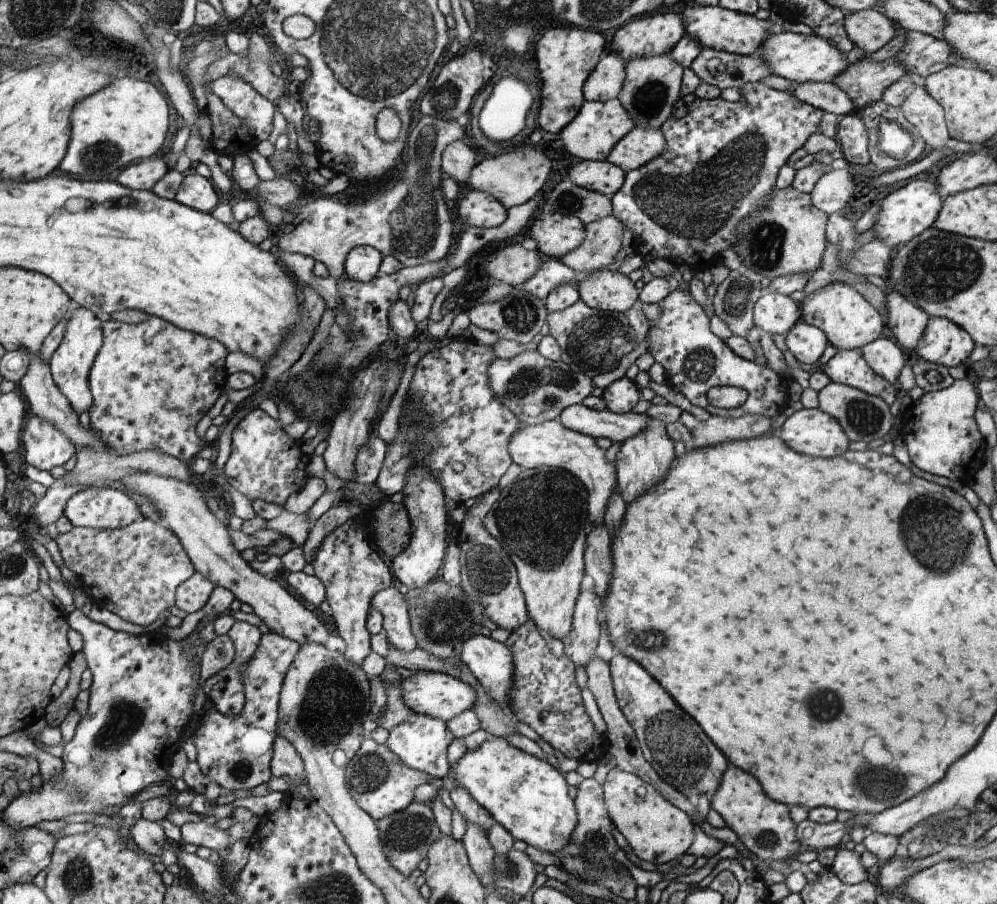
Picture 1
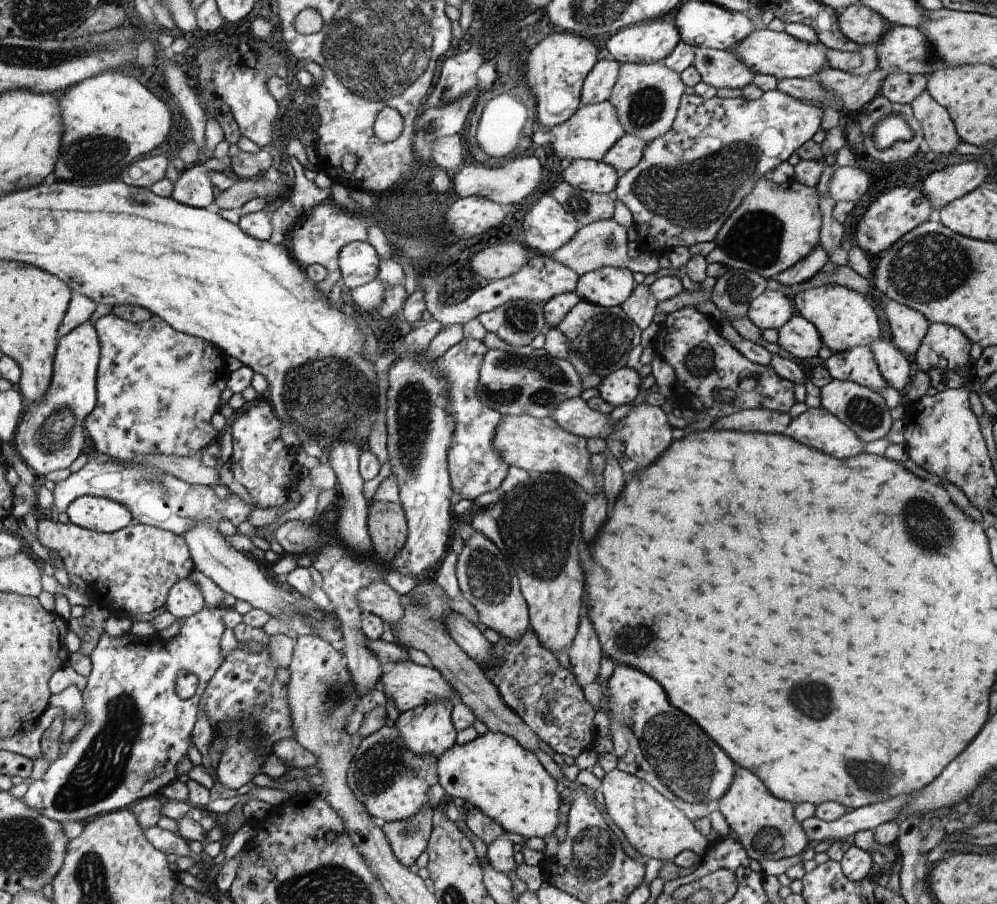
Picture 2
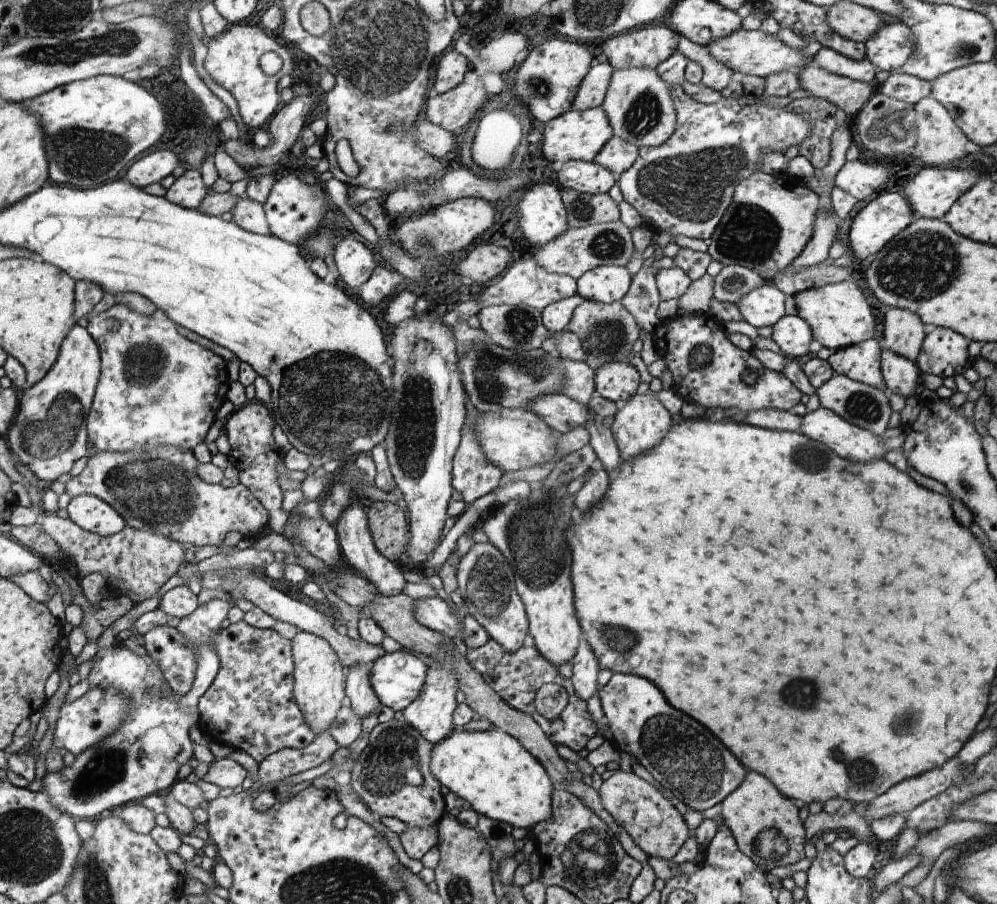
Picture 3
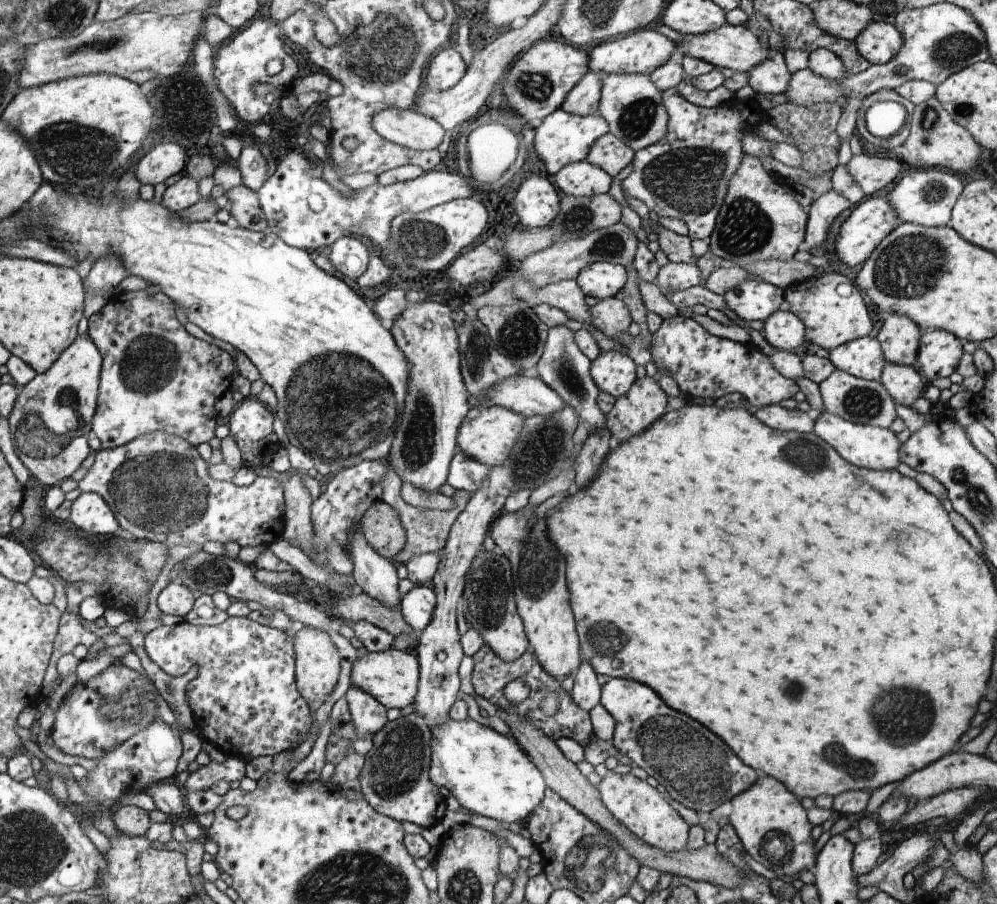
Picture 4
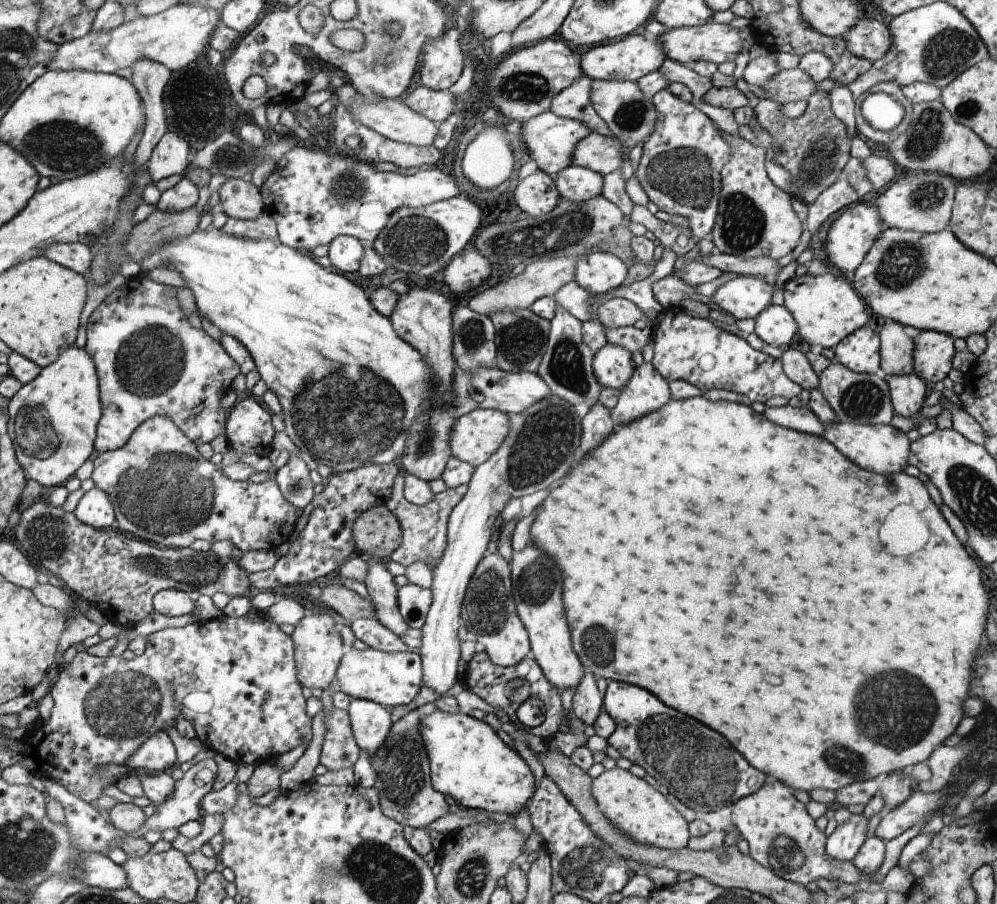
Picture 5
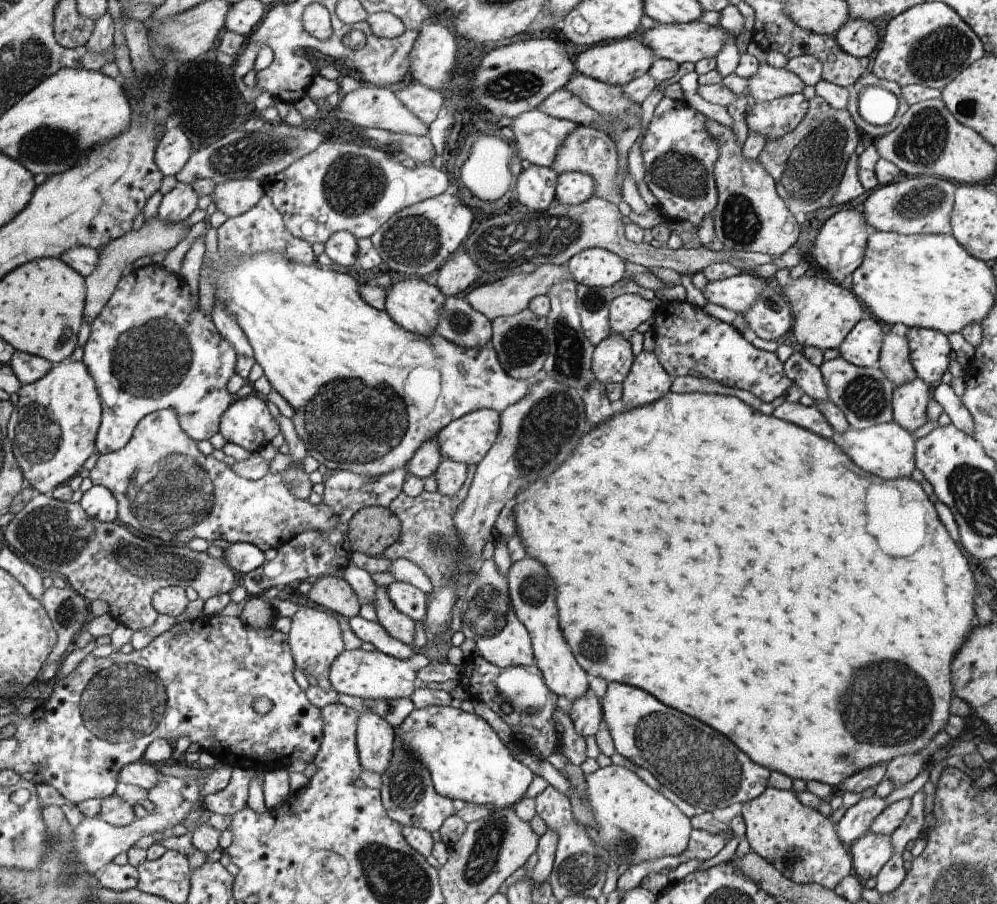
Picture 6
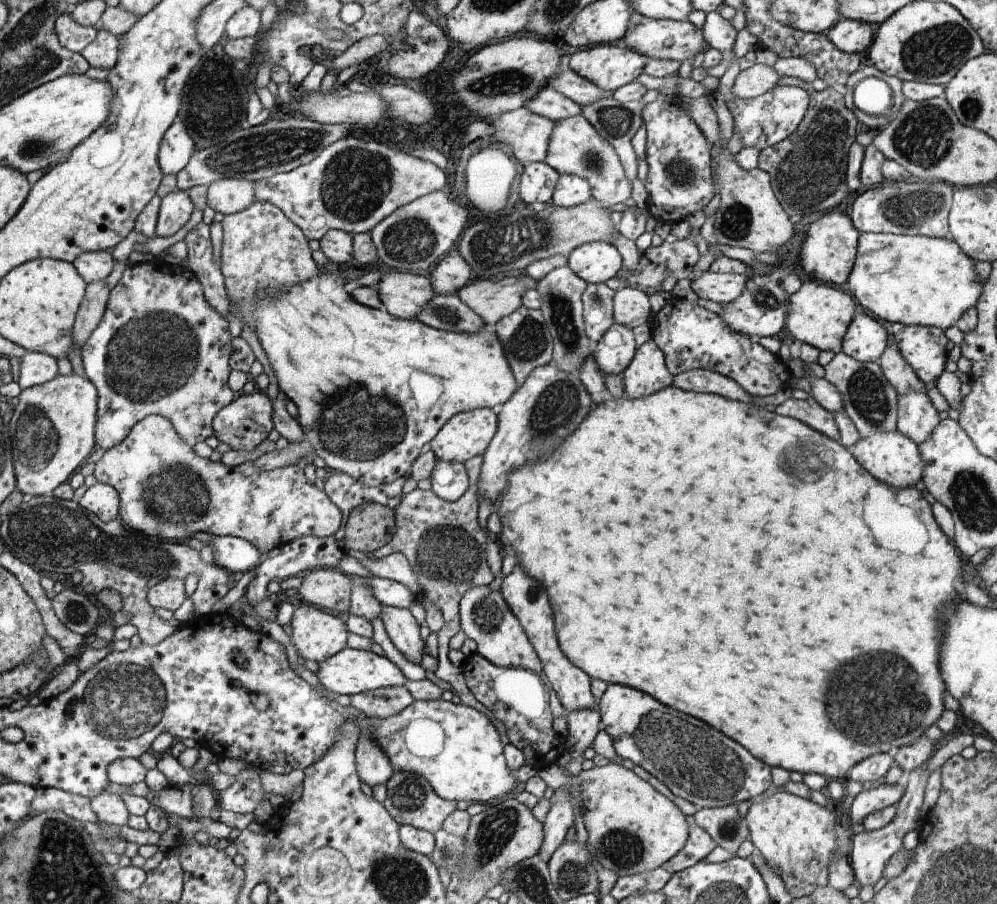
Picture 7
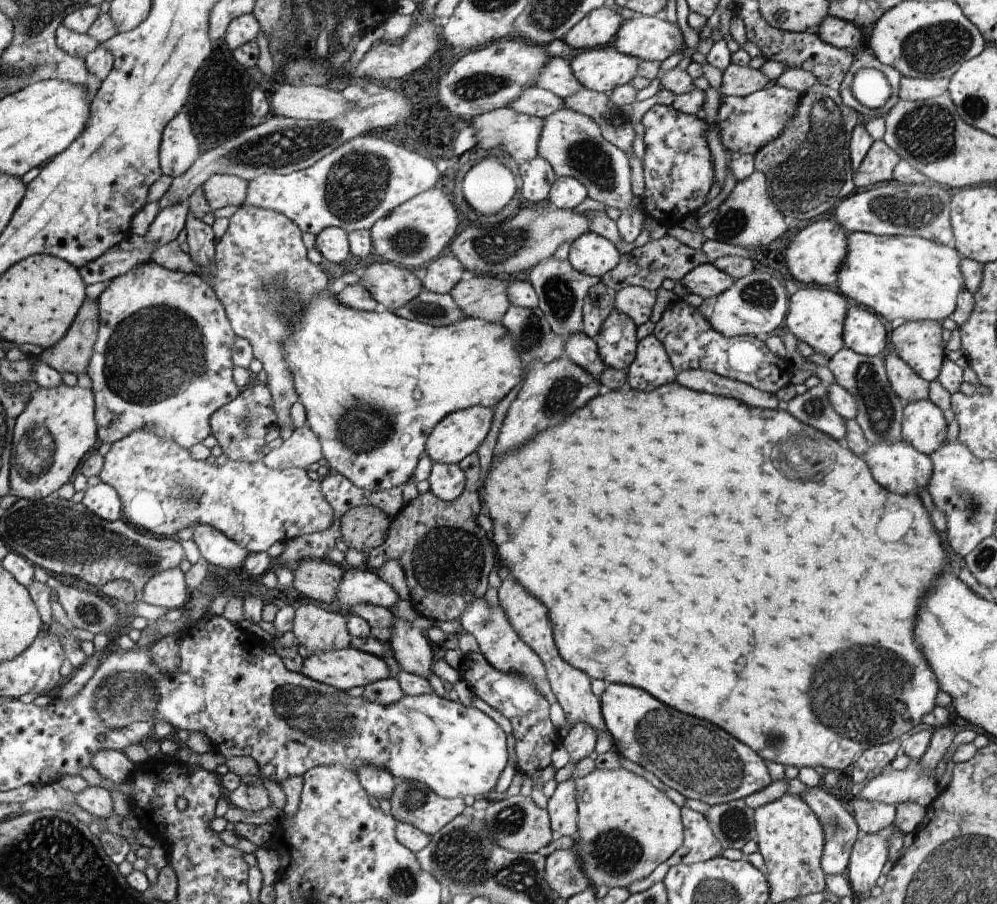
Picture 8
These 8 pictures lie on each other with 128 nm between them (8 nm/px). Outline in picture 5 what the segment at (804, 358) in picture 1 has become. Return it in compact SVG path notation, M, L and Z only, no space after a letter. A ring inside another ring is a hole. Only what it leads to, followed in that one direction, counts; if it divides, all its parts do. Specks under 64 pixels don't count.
M770 304L754 319L755 333L766 343L789 348L798 332L798 325L784 305Z

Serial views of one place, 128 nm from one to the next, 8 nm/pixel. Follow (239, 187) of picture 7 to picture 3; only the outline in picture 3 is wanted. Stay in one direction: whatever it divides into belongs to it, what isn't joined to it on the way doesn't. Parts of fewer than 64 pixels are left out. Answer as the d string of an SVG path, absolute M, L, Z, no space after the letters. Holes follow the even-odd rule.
M241 196L236 201L232 213L233 221L244 230L261 235L271 234L263 204L248 196Z

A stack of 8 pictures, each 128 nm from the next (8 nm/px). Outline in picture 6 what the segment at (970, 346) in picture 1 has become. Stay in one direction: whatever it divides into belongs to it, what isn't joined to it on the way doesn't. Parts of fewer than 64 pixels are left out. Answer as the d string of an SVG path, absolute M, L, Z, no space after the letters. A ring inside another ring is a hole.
M910 327L905 337L917 378L934 388L948 371L952 347L947 334L934 329Z

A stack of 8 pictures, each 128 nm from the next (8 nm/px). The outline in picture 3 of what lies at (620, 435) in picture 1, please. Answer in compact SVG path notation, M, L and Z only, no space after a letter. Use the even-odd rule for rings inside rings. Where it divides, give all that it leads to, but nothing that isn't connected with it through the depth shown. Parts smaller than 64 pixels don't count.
M561 392L542 395L538 397L532 405L528 405L526 409L536 413L550 428L554 429L557 434L571 431L576 426L585 427L587 420L592 417L590 416L590 410L588 410L588 408L582 406L582 404L578 404L578 402L568 398L568 396Z

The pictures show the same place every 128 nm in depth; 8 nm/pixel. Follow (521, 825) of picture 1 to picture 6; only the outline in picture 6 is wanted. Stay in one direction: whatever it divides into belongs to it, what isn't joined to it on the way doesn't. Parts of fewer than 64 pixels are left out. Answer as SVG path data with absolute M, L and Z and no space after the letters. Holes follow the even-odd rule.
M428 705L421 709L414 709L395 729L395 740L405 744L408 751L428 768L432 776L433 785L437 793L446 798L460 799L462 802L474 802L482 807L490 806L493 809L515 807L524 798L535 774L529 767L521 763L511 750L508 750L496 731L488 721L475 713L468 713L450 705Z

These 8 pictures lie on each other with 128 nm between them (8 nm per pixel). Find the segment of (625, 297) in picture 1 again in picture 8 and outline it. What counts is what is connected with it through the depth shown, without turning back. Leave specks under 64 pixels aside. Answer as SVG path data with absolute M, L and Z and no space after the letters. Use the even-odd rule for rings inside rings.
M590 230L571 242L568 262L578 272L601 277L616 268L621 257L613 242Z

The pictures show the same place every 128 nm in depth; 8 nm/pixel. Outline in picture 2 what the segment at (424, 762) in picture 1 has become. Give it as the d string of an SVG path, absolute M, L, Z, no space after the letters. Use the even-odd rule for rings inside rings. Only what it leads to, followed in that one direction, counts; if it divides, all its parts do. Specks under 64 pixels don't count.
M448 701L427 702L425 705L417 706L416 709L400 713L394 725L401 734L406 749L421 755L430 753L438 758L442 753L448 752L456 742L456 728L453 720L450 720Z

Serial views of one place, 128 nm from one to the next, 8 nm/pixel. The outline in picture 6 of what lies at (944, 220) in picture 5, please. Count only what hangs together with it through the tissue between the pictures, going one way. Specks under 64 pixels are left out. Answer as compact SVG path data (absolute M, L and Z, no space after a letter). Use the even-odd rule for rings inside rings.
M908 177L904 182L891 182L873 190L861 206L864 218L872 230L899 235L941 234L951 232L951 214L958 185L941 177Z

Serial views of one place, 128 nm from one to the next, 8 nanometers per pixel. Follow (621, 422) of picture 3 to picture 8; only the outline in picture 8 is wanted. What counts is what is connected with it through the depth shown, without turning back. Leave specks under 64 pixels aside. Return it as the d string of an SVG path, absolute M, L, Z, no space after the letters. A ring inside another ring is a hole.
M648 335L638 345L637 358L627 369L632 390L651 391L677 380L677 371L669 353L657 335Z

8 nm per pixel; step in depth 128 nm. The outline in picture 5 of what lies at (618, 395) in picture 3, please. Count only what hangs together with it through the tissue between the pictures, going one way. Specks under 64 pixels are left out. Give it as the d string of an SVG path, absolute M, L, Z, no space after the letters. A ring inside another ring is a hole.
M606 343L593 356L593 373L603 387L622 390L635 370L630 351L615 343Z

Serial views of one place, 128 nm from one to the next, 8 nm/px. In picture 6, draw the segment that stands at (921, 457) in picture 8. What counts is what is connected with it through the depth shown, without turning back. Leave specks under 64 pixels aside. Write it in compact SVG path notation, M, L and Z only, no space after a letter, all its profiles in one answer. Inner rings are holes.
M882 423L867 429L858 430L850 427L846 432L835 431L831 438L860 469L875 474L881 479L899 479L910 477L915 466L915 439L898 423Z

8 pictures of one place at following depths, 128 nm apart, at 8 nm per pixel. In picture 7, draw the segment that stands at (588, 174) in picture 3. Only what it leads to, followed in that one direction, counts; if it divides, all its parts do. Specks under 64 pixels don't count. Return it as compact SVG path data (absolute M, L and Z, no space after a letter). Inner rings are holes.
M562 175L553 195L552 204L572 208L586 203L593 195L593 188L588 179L575 175Z

